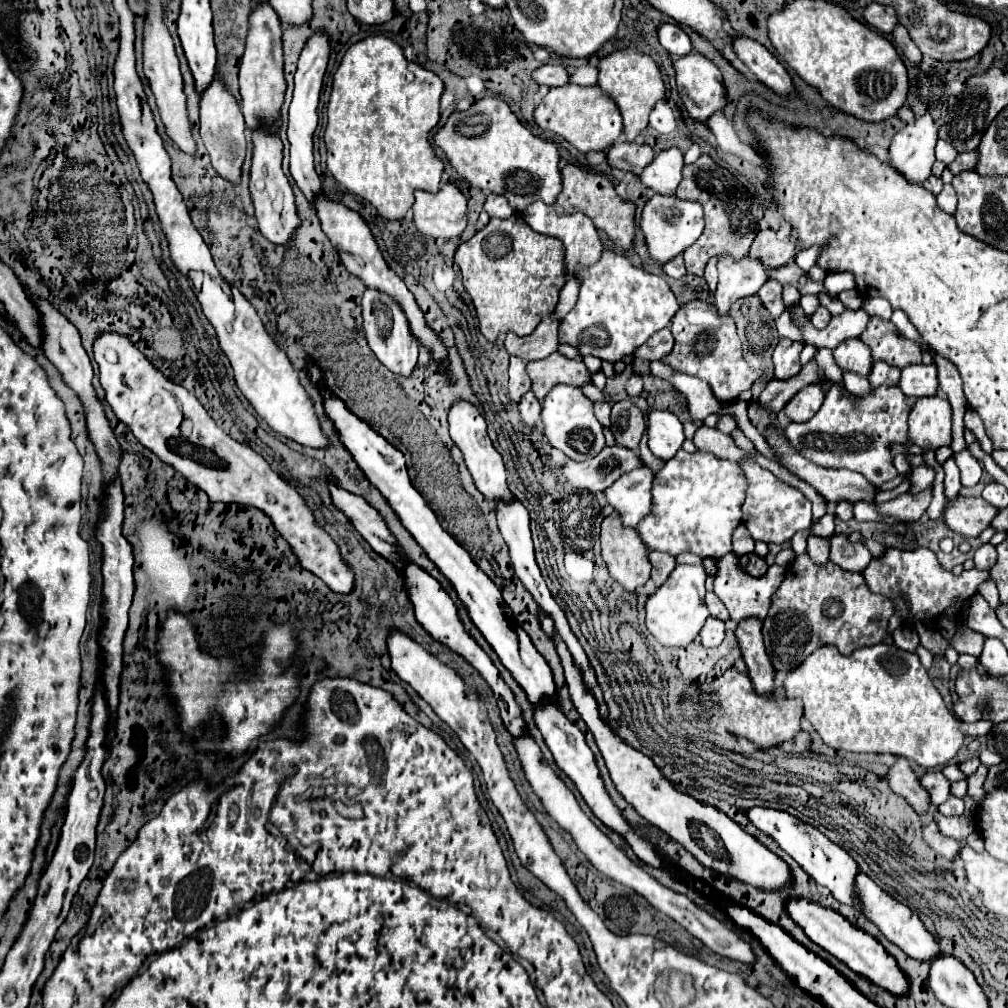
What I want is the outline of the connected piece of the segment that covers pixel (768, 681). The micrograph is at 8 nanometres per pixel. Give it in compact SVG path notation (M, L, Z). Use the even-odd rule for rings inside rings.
M744 618L736 628L736 640L742 650L742 658L748 666L748 676L758 694L772 696L774 694L774 668L766 654L762 642L762 620Z

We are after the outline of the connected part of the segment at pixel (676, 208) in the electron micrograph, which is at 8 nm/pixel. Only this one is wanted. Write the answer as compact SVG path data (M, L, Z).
M654 194L644 206L640 226L646 236L650 256L658 262L668 262L674 256L682 254L690 244L694 244L700 238L700 234L704 230L704 212L698 202L680 200L676 196Z

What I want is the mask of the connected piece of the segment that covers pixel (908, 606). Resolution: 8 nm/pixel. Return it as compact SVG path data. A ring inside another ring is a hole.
M886 548L884 556L880 560L874 558L868 564L868 568L862 572L862 576L866 578L866 584L872 592L884 594L894 602L894 608L902 612L904 620L908 618L908 614L922 620L924 614L930 614L934 618L942 616L954 600L960 600L960 602L968 600L976 592L978 584L990 576L990 572L972 568L972 570L964 570L960 576L956 576L952 572L946 572L938 564L936 554L930 552L928 548L918 548L918 550L910 550L910 552ZM900 594L904 594L904 598L900 598Z

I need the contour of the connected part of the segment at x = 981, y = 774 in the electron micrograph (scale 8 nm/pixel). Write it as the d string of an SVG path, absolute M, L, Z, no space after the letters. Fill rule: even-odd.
M980 764L980 766L978 766L978 772L974 772L974 776L968 778L968 794L974 796L976 802L982 800L982 792L984 792L984 790L982 790L982 782L984 782L986 774L988 774L988 768Z

